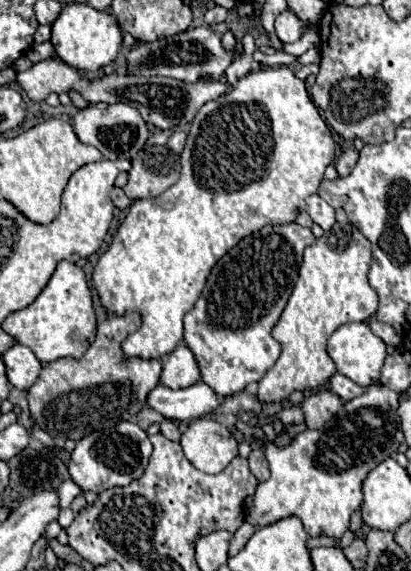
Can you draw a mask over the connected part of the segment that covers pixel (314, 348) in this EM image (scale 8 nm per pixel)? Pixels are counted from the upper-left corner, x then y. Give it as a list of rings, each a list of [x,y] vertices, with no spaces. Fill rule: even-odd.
[[[336,223],[326,235],[326,241],[316,241],[304,251],[304,261],[300,267],[300,277],[294,285],[294,291],[288,299],[288,305],[284,313],[280,315],[278,323],[272,329],[272,337],[280,343],[282,353],[276,365],[264,375],[264,379],[258,383],[258,401],[260,403],[282,403],[290,397],[292,391],[306,391],[322,387],[330,381],[330,377],[336,373],[336,363],[330,359],[326,351],[328,337],[344,323],[348,321],[368,321],[378,307],[378,295],[368,283],[368,271],[372,263],[372,249],[368,245],[368,239],[350,223],[340,225]]]

